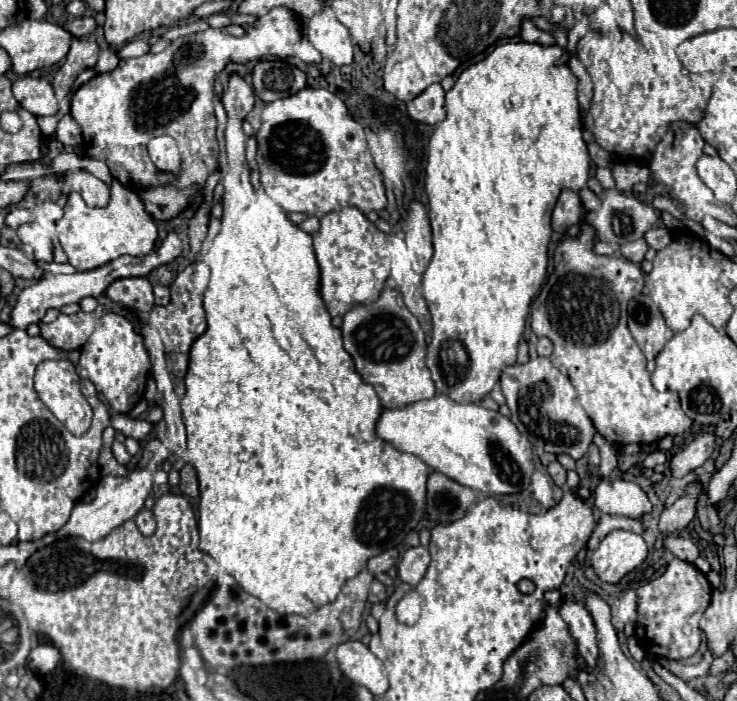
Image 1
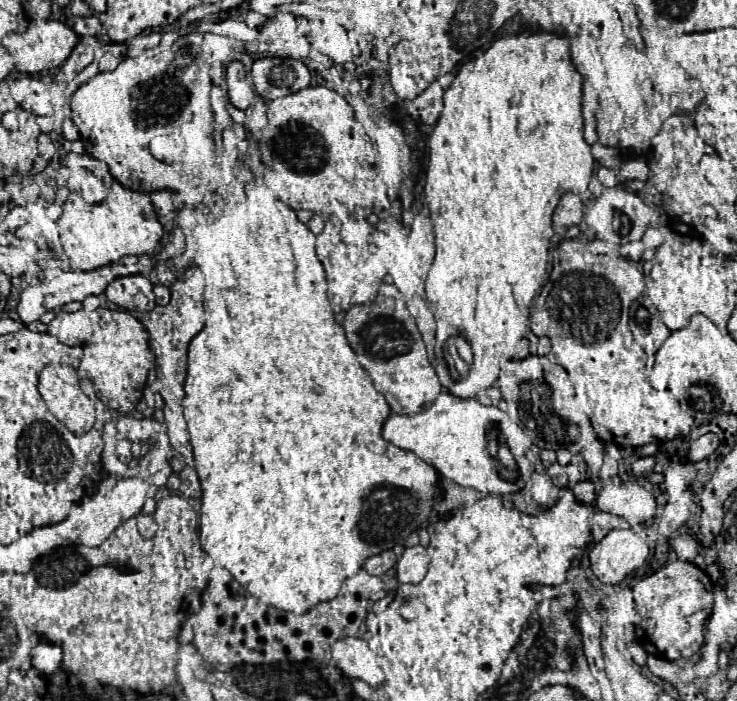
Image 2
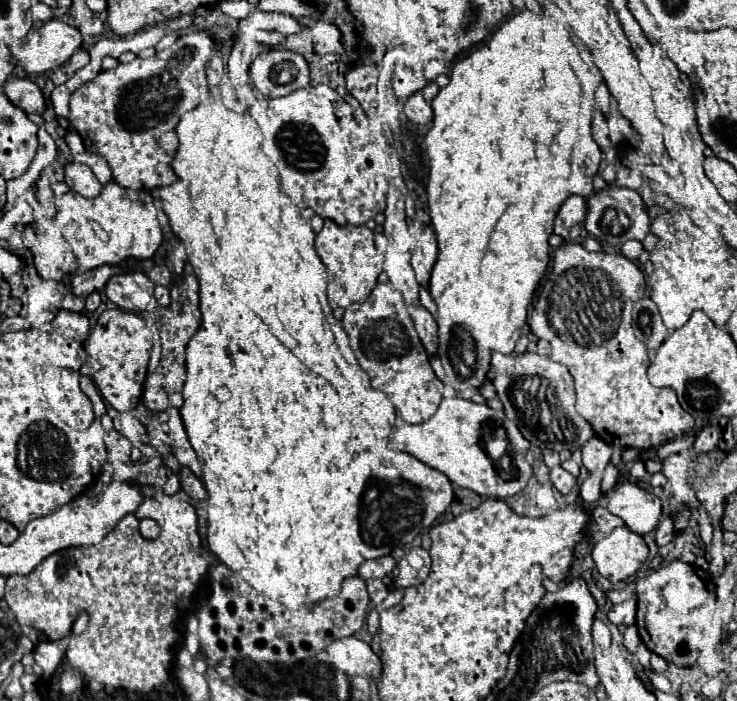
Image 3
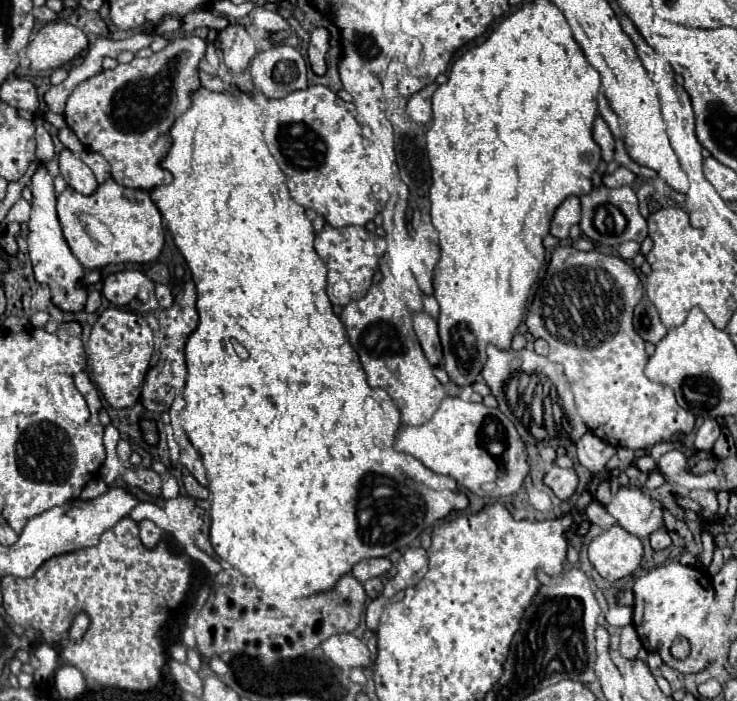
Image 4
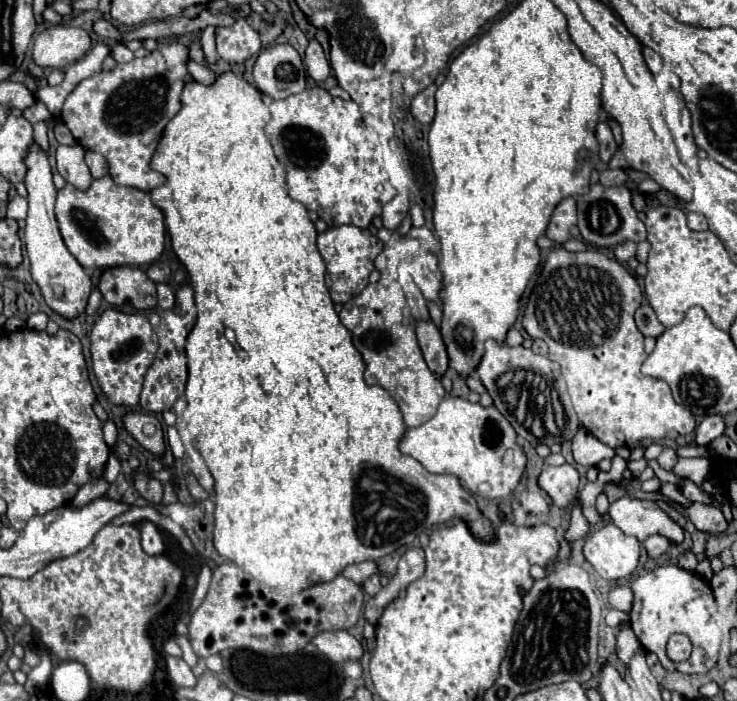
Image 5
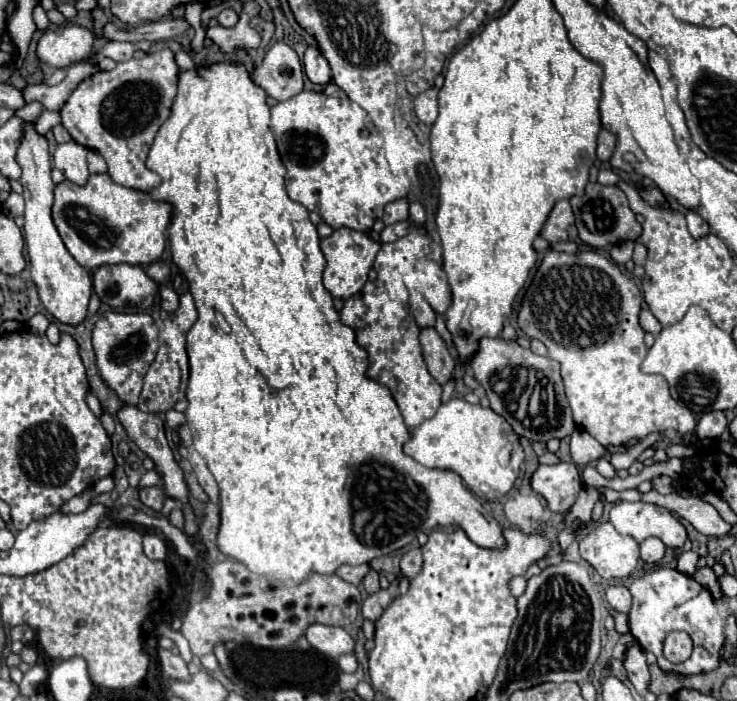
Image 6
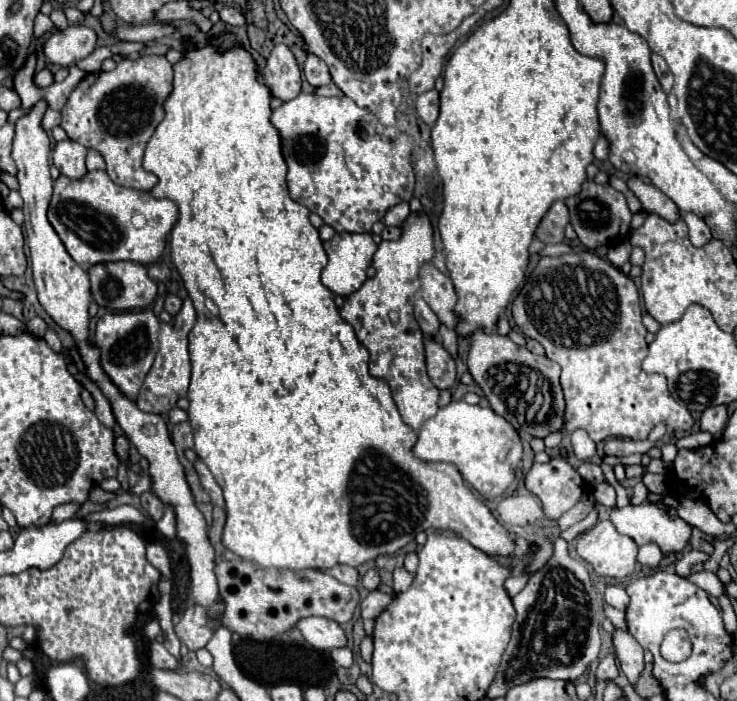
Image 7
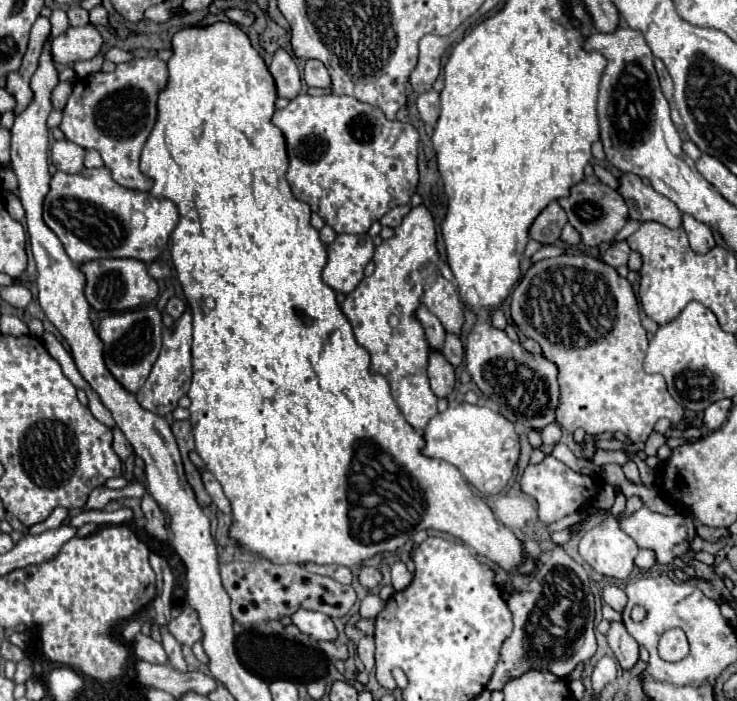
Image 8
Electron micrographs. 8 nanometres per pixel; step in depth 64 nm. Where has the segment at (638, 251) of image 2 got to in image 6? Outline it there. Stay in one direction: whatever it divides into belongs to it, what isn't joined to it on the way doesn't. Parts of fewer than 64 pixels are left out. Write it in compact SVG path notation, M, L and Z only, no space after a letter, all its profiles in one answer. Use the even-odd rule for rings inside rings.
M620 242L610 250L610 256L616 264L626 264L632 258L632 250L634 250L634 242Z

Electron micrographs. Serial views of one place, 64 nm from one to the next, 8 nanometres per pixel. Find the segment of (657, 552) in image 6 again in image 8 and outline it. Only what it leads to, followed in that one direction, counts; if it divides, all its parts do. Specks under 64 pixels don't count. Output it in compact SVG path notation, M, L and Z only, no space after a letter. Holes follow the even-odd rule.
M642 548L642 550L638 552L638 556L636 556L636 566L648 570L648 568L652 568L654 564L656 564L656 552L652 552L652 550L648 550L648 548Z

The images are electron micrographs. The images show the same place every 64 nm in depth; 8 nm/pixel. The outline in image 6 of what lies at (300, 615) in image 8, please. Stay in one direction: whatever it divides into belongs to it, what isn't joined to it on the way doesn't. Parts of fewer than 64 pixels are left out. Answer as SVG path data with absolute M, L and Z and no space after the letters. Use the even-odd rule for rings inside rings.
M312 624L308 626L306 640L324 656L338 658L342 654L354 654L354 638L338 626L322 626L322 624Z

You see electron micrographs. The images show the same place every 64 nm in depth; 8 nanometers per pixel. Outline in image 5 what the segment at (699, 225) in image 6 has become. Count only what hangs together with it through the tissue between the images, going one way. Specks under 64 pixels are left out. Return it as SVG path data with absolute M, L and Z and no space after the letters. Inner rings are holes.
M690 212L688 214L688 228L690 230L708 230L708 224L706 224L706 218L700 214L700 212Z

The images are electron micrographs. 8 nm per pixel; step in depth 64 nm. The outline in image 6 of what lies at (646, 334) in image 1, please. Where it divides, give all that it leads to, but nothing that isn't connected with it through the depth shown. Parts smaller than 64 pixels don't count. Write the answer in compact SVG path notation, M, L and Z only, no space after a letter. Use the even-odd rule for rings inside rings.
M646 304L642 306L642 312L640 312L640 326L644 328L644 332L650 332L650 334L658 334L662 330L662 324L652 316Z

